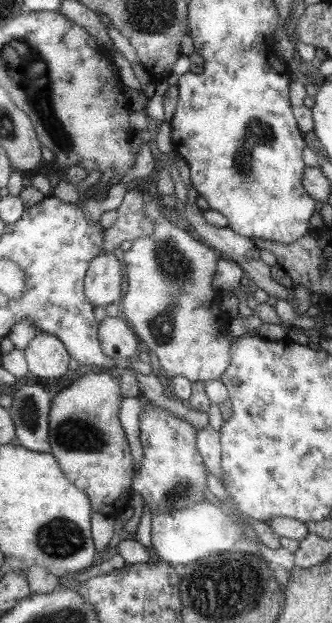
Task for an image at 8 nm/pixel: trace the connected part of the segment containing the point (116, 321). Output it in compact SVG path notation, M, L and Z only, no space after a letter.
M122 315L106 317L100 322L99 344L110 359L134 359L141 347Z

